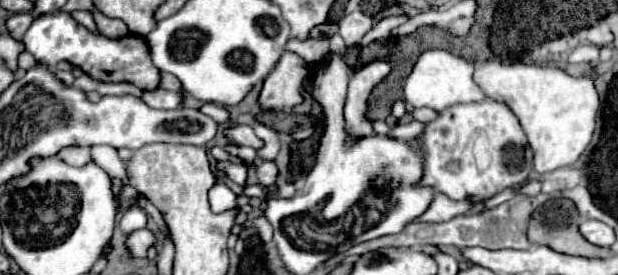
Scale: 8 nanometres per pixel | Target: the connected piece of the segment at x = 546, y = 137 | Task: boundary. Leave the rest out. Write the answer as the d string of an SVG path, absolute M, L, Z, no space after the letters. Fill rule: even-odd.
M486 62L476 66L476 82L488 98L508 104L520 126L524 128L534 152L534 170L538 174L554 172L562 166L572 166L594 134L594 118L598 112L598 94L592 78L576 78L556 66L528 64L498 64ZM522 90L534 90L522 98Z

